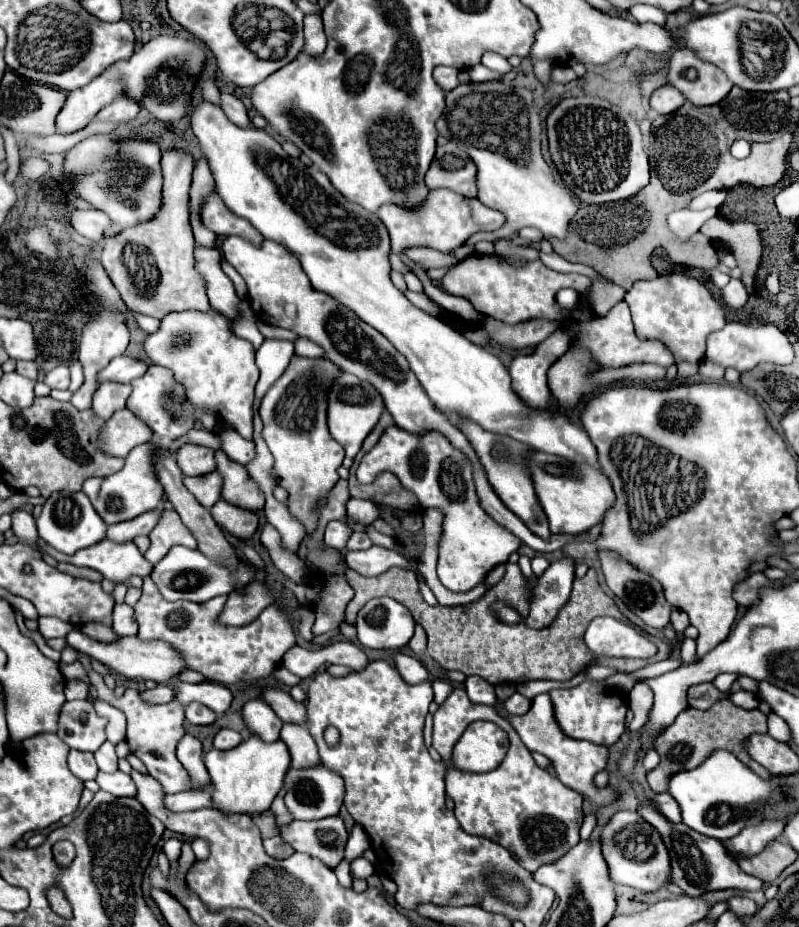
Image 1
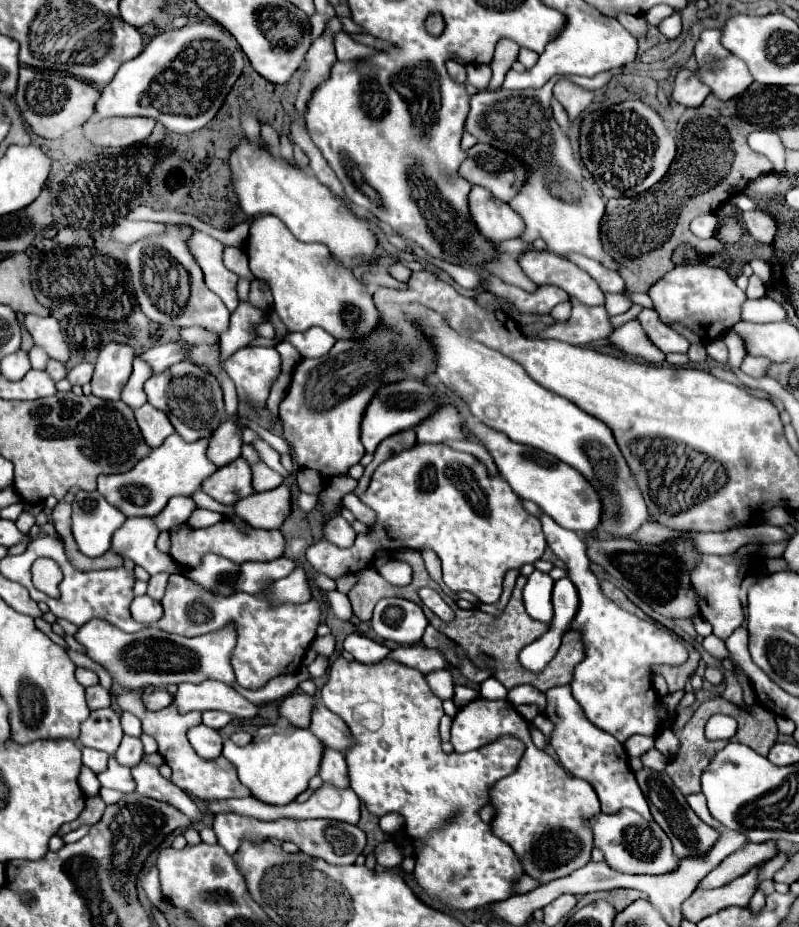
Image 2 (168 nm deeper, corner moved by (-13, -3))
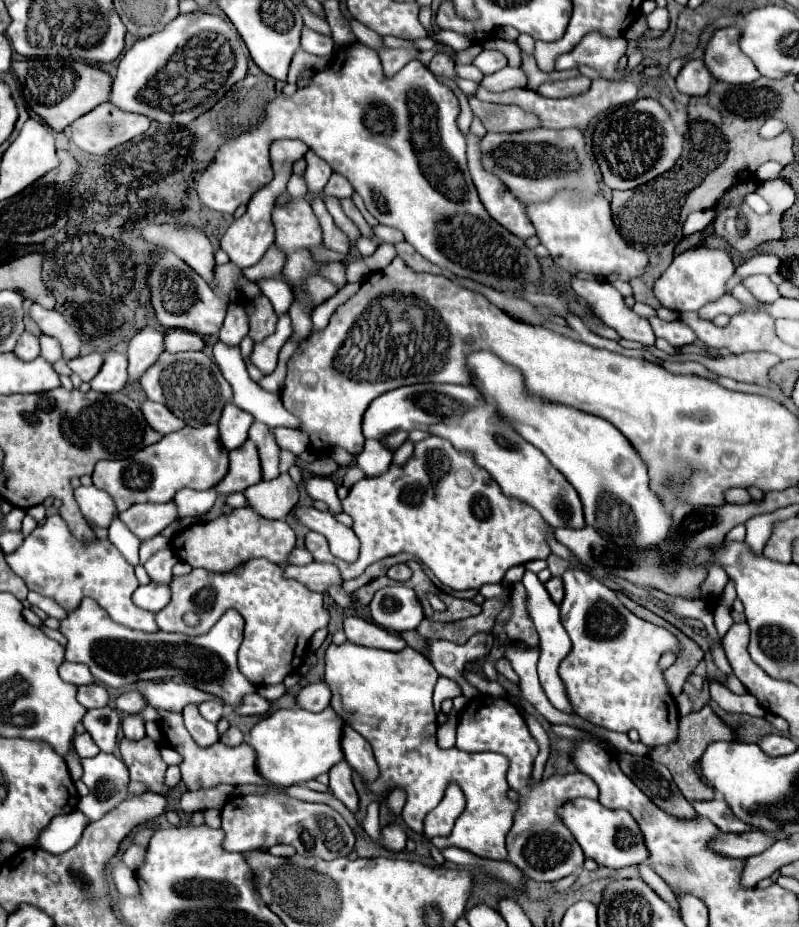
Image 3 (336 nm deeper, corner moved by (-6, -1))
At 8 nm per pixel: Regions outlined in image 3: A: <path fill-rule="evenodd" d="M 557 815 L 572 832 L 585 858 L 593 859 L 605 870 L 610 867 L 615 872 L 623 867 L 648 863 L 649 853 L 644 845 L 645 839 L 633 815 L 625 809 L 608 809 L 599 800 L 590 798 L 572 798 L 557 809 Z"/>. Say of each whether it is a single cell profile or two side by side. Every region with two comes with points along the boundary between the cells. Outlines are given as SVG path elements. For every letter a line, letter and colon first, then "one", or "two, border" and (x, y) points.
A: one

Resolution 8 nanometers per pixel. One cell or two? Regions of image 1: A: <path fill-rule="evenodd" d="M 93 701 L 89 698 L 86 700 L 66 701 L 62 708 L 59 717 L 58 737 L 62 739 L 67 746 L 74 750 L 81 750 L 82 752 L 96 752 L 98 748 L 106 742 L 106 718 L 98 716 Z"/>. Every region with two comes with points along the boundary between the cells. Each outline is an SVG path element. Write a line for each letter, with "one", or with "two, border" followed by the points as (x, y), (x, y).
A: one

